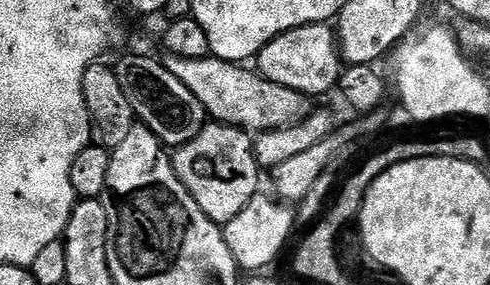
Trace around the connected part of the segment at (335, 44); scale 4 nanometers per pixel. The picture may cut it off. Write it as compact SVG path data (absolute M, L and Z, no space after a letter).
M328 23L302 25L284 32L283 35L275 35L260 50L254 63L265 79L309 97L324 95L331 87L333 90L340 82L342 70L340 44L335 30Z

